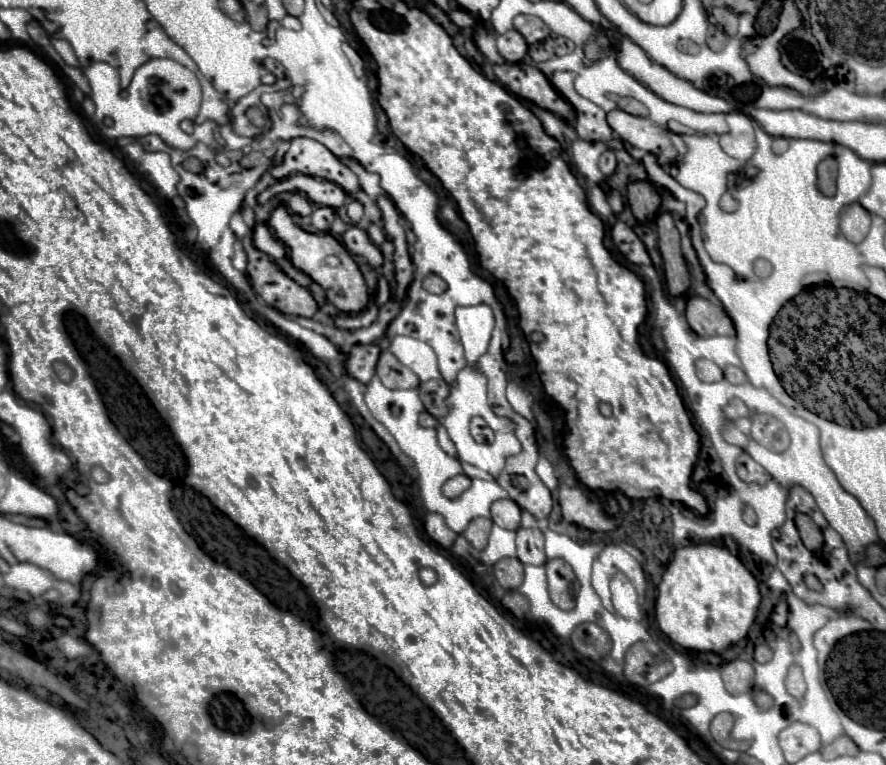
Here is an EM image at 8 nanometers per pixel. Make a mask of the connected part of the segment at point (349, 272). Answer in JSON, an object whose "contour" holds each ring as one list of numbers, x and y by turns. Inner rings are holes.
{"contour":[[277,206,277,208,273,210,273,214,271,214,271,218,269,218,269,226,273,226,277,238,289,248,289,258,291,258,291,262,293,262,299,270,307,272,317,284,323,286,323,290,325,290,325,294,327,294,327,298,329,298,331,304,335,304,341,312,349,312,349,314,361,312,361,310,367,306,369,294,367,294,367,284,365,284,365,280,363,280,363,276,361,276,361,270,359,270,359,266,355,264,355,260,349,256,349,252,345,250,345,246,339,244,339,240,337,240,335,236,331,236,331,234,327,234,327,232,323,232,323,234,309,234,309,232,305,232,303,228,299,228,299,226,293,222,293,218,291,218,291,214,287,212,285,206],[327,256,337,256,337,258,341,260,339,266,329,266,329,264,325,262]]}

